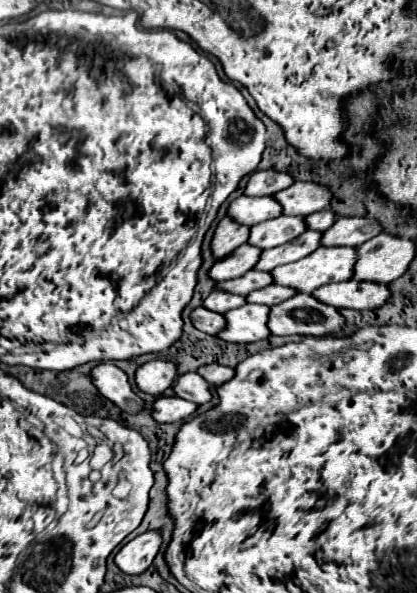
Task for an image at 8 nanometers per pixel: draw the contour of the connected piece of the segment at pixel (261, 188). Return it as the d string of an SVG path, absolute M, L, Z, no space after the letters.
M255 171L249 177L245 195L275 195L281 189L287 189L295 179L289 173L281 171Z

